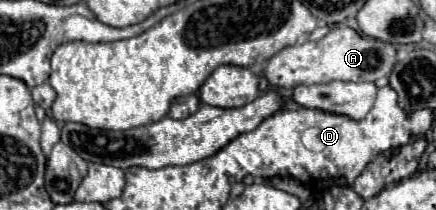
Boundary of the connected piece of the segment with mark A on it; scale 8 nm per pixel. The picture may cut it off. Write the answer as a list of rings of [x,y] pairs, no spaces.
[[[333,28],[319,42],[301,42],[289,48],[283,48],[273,58],[269,58],[263,74],[269,86],[275,88],[295,88],[299,84],[327,84],[333,80],[349,82],[375,82],[377,78],[387,76],[395,66],[395,46],[361,36],[353,28]]]

